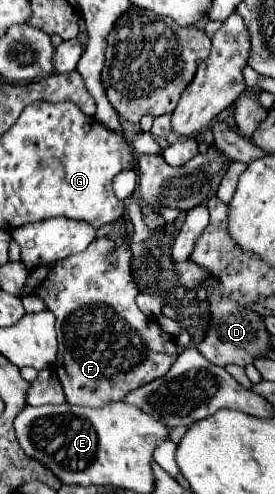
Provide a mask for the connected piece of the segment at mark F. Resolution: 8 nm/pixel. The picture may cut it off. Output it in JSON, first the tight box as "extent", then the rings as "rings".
{"extent":[16,219,178,407],"rings":[[[126,219],[122,223],[124,233],[118,239],[116,269],[110,269],[106,263],[106,253],[116,247],[116,241],[102,237],[92,241],[86,251],[66,257],[56,265],[32,269],[24,289],[16,293],[16,297],[40,297],[46,309],[56,315],[58,357],[54,369],[70,405],[102,407],[118,401],[126,393],[164,377],[178,359],[174,337],[146,317],[134,301],[138,287],[130,269],[132,251],[124,241],[128,237]]]}

